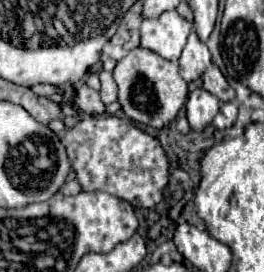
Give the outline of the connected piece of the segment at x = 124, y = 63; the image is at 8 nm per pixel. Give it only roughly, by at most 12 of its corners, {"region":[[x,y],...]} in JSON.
{"region":[[144,47],[116,63],[132,121],[168,125],[188,99],[178,65]]}

